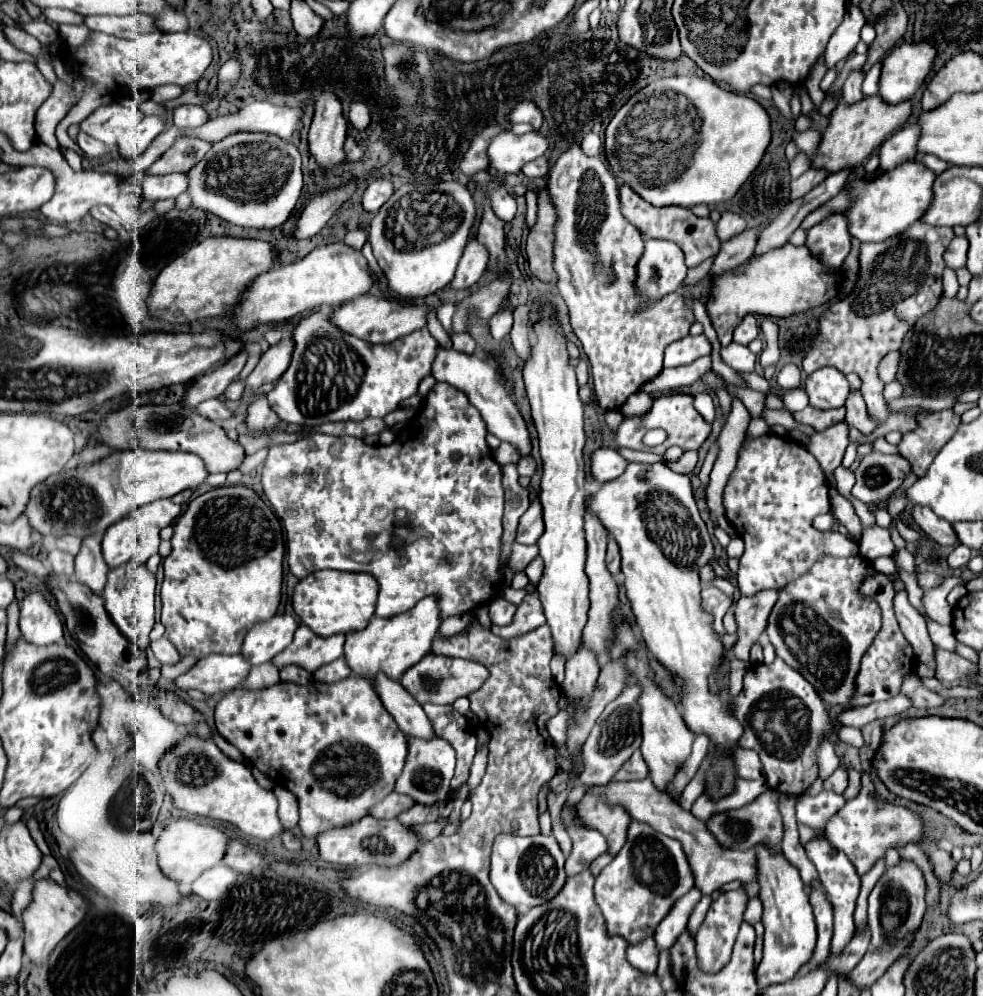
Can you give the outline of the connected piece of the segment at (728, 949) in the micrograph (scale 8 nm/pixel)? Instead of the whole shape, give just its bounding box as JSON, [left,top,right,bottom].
[696,889,748,973]

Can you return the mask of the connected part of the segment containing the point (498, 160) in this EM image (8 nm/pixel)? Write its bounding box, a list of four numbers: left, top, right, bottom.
[488,129,550,175]

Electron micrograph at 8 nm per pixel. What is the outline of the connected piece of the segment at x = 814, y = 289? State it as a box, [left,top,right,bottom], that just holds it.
[706,243,840,347]

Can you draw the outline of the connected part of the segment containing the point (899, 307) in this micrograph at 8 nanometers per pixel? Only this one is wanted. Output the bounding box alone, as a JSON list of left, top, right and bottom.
[802,221,952,423]

